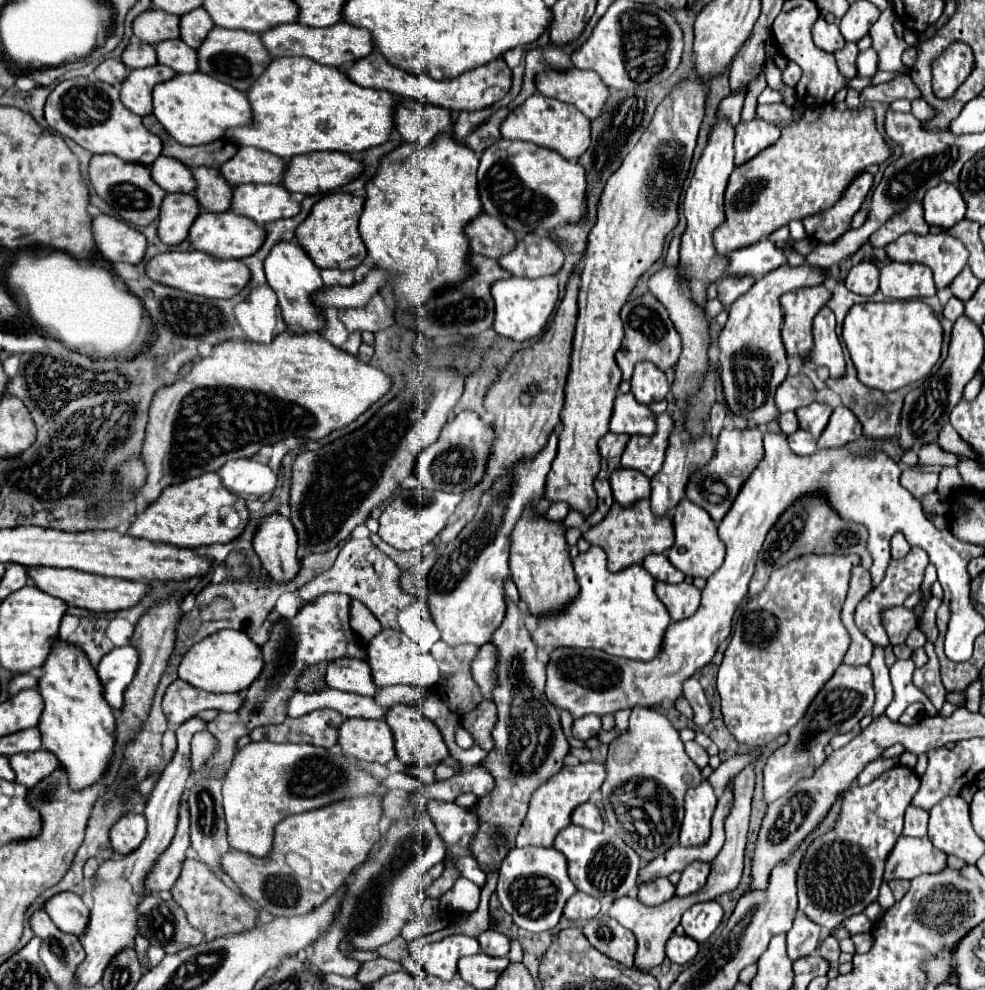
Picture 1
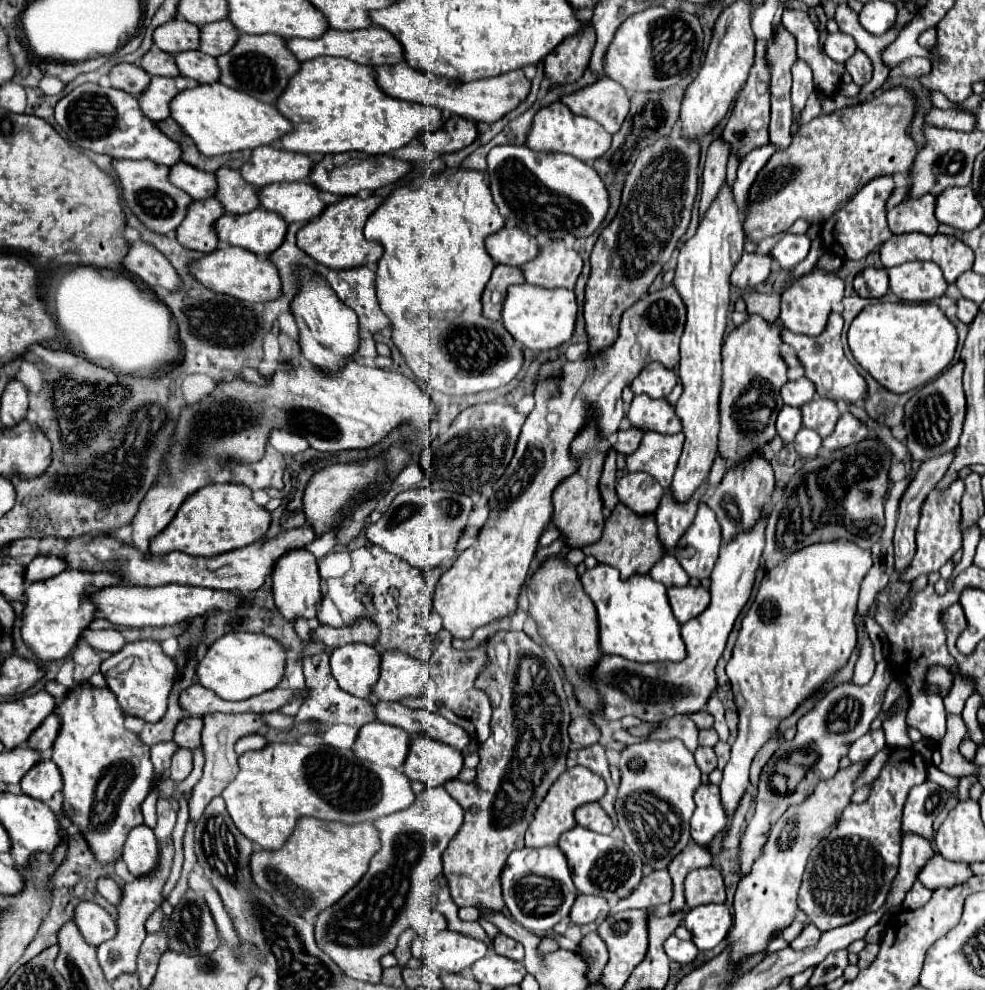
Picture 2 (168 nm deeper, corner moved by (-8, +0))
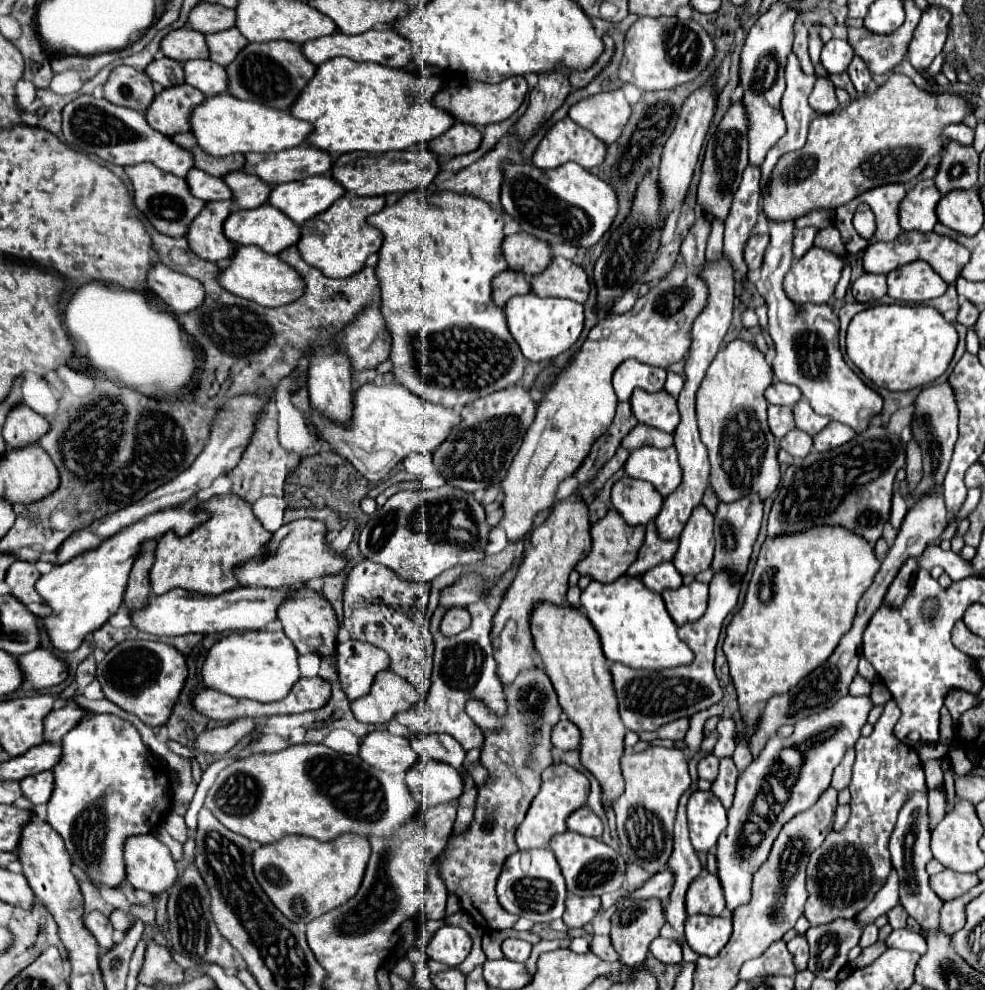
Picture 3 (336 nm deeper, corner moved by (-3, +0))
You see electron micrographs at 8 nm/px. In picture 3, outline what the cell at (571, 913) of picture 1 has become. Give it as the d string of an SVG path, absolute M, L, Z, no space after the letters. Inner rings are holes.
M569 896L567 904L565 904L565 914L563 914L563 922L569 928L581 928L587 922L593 920L593 916L599 912L601 908L601 900L595 896L589 898L581 898L581 896Z

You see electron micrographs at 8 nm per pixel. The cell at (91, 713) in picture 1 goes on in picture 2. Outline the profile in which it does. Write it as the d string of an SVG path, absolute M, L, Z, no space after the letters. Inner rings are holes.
M76 686L54 714L62 720L52 752L64 782L62 810L86 838L94 858L100 864L112 864L122 856L128 832L142 824L140 804L154 782L150 746L124 726L124 712L108 688Z

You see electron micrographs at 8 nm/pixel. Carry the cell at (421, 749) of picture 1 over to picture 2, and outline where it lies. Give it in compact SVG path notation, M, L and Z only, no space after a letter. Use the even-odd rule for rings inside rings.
M416 736L404 764L404 774L410 780L422 782L426 788L436 788L458 778L462 768L460 752L432 742L430 738Z

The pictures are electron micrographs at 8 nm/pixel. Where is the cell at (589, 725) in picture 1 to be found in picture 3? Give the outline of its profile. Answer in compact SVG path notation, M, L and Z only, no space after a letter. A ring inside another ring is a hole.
M561 718L559 724L553 728L553 746L555 748L561 748L561 750L575 750L579 748L579 742L581 742L581 734L579 734L579 728L569 722L567 718Z

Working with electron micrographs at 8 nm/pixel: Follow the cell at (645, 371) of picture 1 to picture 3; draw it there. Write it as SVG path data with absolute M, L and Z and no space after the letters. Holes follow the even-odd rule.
M625 360L613 374L613 388L621 402L631 398L635 388L643 388L647 392L659 392L665 384L667 370L643 364L639 360Z

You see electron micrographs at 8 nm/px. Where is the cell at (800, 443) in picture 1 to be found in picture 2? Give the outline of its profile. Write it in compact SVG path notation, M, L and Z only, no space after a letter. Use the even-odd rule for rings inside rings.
M800 428L800 432L794 438L794 448L804 458L814 458L818 454L820 446L822 446L822 438L808 428Z

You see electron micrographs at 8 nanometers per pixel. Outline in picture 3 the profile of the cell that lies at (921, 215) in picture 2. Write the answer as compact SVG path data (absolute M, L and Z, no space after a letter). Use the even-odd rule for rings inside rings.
M919 180L899 204L899 226L903 230L933 232L937 224L935 204L941 194L937 192L933 180Z

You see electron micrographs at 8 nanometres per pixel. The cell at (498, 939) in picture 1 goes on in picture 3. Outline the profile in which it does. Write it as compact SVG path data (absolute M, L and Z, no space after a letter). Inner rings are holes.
M507 938L507 940L503 940L501 950L503 950L507 960L525 962L531 954L531 944L527 940L521 940L521 938Z

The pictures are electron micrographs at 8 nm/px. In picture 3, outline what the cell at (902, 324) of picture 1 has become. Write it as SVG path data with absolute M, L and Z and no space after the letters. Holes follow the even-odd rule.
M879 304L859 312L847 330L849 360L879 388L911 390L937 380L949 366L957 330L937 308L923 304Z

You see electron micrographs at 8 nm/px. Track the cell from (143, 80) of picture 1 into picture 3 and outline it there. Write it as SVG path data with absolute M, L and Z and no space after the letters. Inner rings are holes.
M189 84L163 88L145 110L145 120L153 130L159 130L165 136L187 132L187 114L191 114L191 108L203 102L203 98L203 92L191 88Z

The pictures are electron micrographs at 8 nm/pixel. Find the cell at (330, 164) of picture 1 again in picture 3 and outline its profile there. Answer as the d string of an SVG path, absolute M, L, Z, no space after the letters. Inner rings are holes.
M415 148L415 152L401 150L383 154L349 152L337 156L331 168L331 176L345 188L345 192L355 196L383 196L389 192L411 192L417 188L427 188L437 172L439 172L437 156L425 148Z

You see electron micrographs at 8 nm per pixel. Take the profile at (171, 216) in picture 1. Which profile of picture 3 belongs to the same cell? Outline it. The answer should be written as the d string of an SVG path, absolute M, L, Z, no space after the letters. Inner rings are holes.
M231 200L207 202L187 228L189 248L203 260L219 262L231 256L233 244L223 236L223 220L231 214Z

